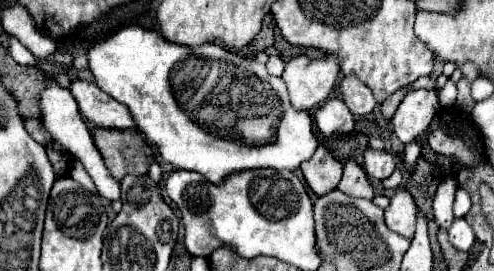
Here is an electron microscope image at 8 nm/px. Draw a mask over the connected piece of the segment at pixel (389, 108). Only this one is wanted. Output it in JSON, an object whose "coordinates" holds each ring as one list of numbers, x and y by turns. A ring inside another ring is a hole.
{"coordinates":[[400,88,398,92,394,92,392,96,388,96,388,98,384,100,384,104,382,104,382,112,384,112,384,118,392,118,392,116,394,116,394,112,396,112,398,104,402,102,402,98,404,98,408,92,410,92,408,88]]}

